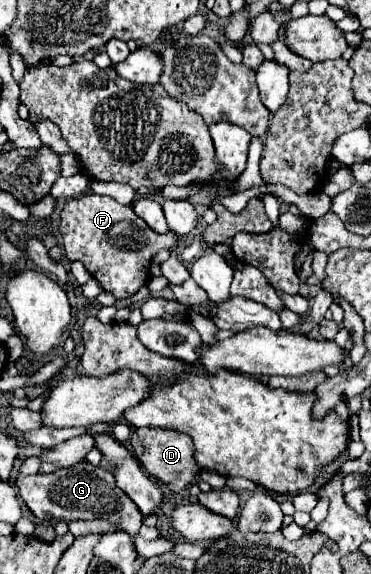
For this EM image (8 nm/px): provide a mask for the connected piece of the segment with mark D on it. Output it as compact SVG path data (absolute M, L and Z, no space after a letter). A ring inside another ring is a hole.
M133 429L131 431L131 447L135 451L135 457L147 471L151 479L155 479L159 485L169 487L171 493L179 493L187 485L191 485L199 473L199 465L193 459L193 441L189 435L173 431L173 429Z

